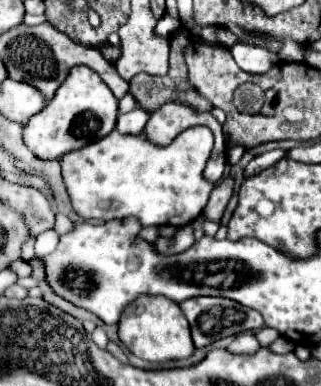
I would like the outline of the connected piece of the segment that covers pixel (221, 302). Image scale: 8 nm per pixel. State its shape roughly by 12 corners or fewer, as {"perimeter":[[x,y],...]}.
{"perimeter":[[227,298],[181,302],[195,348],[263,328],[257,310]]}

